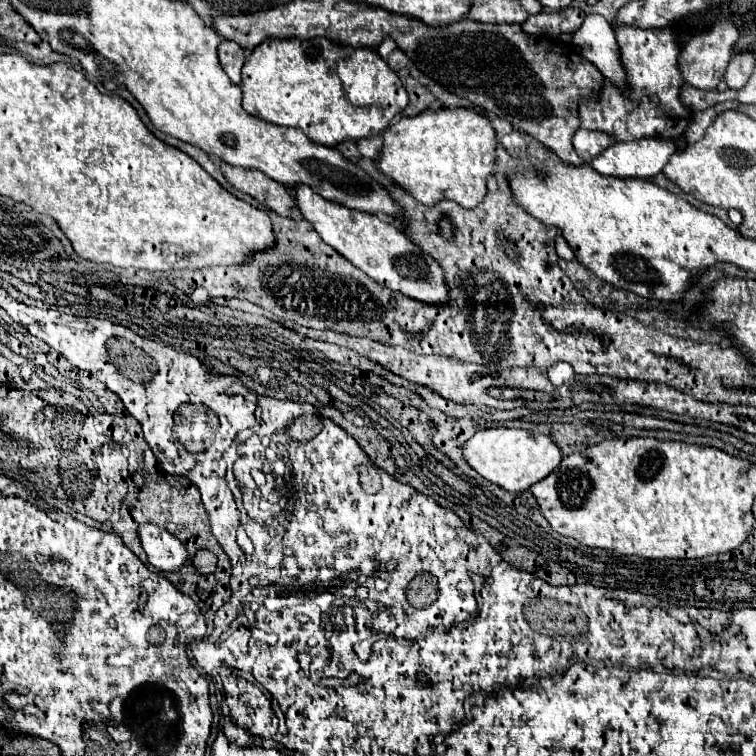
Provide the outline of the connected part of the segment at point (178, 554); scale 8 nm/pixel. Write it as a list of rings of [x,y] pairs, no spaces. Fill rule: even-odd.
[[[140,524],[138,536],[148,556],[148,562],[156,570],[174,572],[190,560],[188,552],[184,550],[184,544],[176,536],[172,536],[166,528],[154,524]]]

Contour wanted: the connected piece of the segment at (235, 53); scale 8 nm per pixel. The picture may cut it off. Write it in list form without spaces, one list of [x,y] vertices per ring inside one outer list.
[[[224,40],[220,46],[218,46],[218,58],[220,58],[220,64],[224,68],[224,72],[228,74],[228,78],[234,82],[234,84],[240,84],[240,70],[244,66],[244,50],[236,44],[236,42],[228,42]]]

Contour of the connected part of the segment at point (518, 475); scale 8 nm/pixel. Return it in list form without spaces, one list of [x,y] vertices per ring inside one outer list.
[[[488,428],[478,430],[462,448],[464,460],[488,482],[508,490],[524,492],[532,484],[546,478],[556,464],[562,460],[560,448],[550,440],[550,436],[534,434],[524,428]]]

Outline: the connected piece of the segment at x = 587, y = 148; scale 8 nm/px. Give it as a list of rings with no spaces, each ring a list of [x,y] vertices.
[[[582,128],[574,134],[572,146],[582,156],[582,160],[590,160],[592,156],[598,156],[602,150],[606,150],[610,144],[614,144],[612,136],[604,136],[604,132],[584,132]]]

